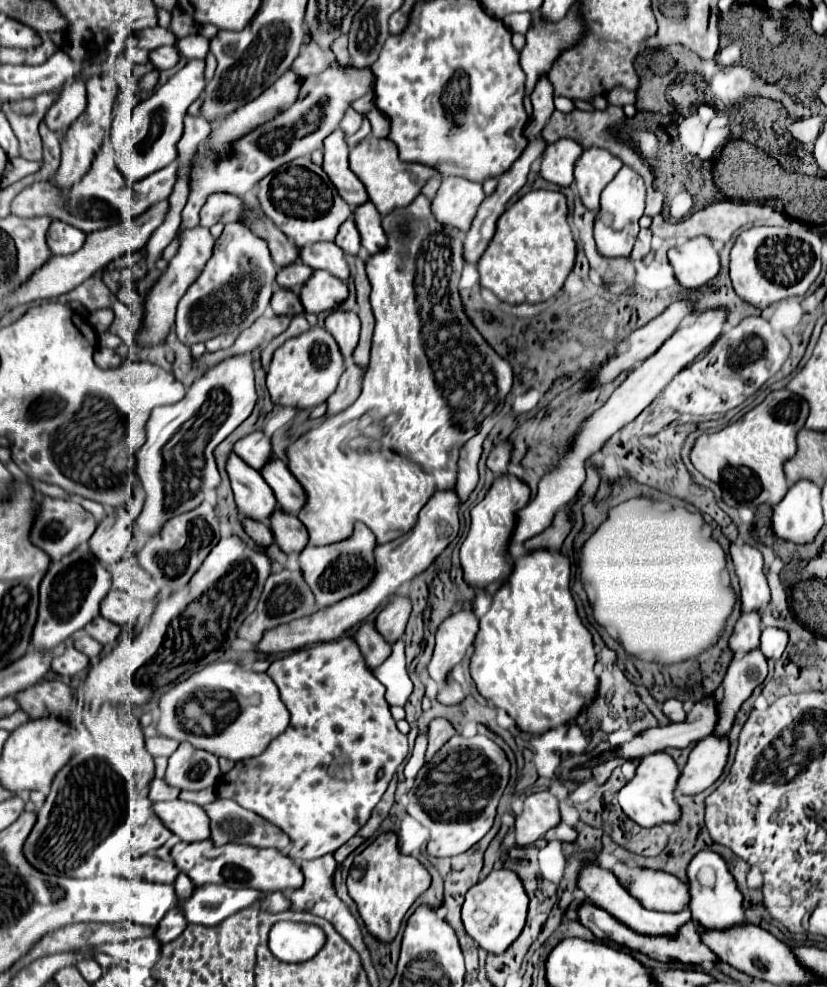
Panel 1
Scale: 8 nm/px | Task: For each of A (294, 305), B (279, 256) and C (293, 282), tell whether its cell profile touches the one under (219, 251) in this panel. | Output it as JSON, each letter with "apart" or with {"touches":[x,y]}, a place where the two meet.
{"A":{"touches":[270,299]},"B":{"touches":[267,247]},"C":{"touches":[275,276]}}

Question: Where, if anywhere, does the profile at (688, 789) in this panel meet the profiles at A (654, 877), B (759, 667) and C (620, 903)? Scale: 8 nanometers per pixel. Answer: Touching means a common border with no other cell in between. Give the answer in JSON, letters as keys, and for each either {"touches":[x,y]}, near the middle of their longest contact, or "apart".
{"A":"apart","B":{"touches":[719,736]},"C":"apart"}

